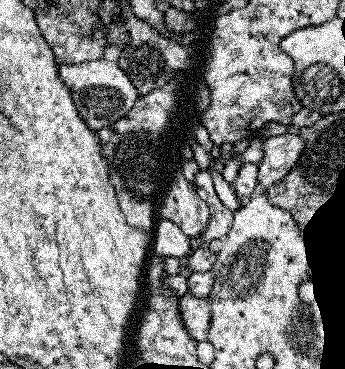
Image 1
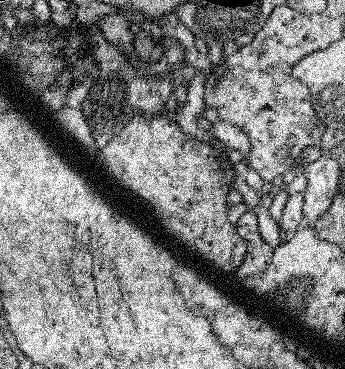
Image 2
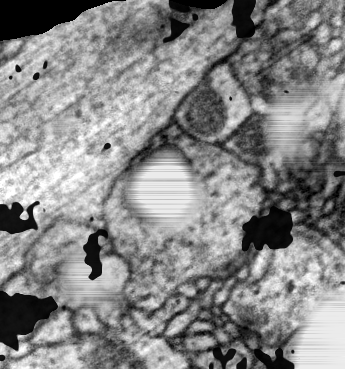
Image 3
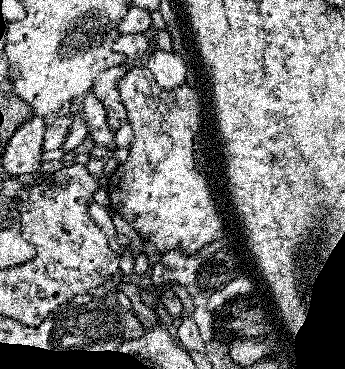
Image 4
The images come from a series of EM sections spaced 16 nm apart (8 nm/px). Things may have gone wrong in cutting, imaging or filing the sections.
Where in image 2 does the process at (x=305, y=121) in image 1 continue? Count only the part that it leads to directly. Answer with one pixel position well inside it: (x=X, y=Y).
(x=332, y=138)

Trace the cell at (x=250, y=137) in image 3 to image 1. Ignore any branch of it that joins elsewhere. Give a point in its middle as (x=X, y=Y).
(x=149, y=60)

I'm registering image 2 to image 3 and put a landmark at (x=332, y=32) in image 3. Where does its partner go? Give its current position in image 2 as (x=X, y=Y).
(x=25, y=5)

